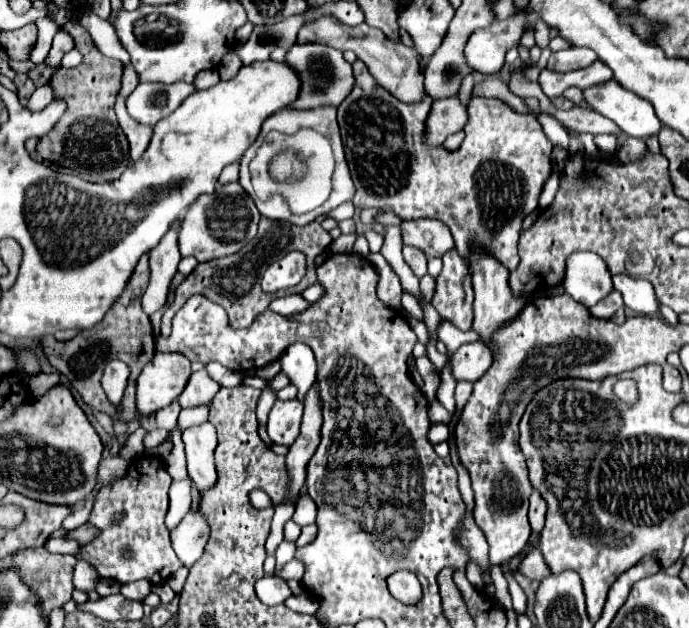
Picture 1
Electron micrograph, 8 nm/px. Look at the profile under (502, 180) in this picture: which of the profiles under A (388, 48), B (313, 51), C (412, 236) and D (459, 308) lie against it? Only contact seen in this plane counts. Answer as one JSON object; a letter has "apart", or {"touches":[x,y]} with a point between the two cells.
{"A":{"touches":[385,88]},"B":{"touches":[353,86]},"C":{"touches":[439,221]},"D":{"touches":[460,257]}}

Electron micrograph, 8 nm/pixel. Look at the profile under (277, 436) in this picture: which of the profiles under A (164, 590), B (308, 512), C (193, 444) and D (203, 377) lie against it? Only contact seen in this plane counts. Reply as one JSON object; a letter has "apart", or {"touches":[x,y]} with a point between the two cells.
{"A":"apart","B":"apart","C":"apart","D":"apart"}

